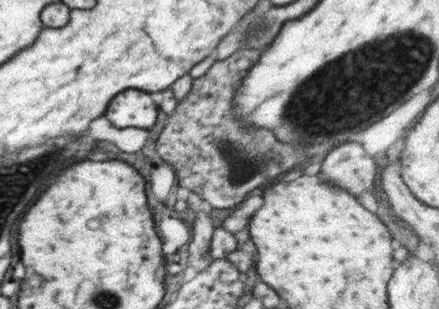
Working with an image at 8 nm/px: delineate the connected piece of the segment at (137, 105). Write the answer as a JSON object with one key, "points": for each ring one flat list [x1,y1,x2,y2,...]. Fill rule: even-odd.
{"points":[[128,89,118,94,108,110,106,118,116,126,116,128,150,128,156,122,158,108,150,97,150,93,138,89]]}

